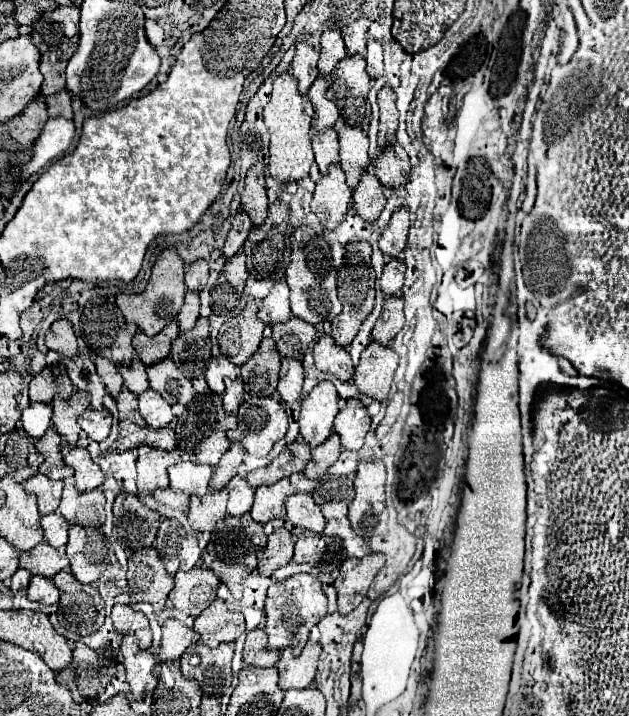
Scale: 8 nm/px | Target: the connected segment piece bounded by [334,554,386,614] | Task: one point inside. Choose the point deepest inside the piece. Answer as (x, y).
(356, 574)

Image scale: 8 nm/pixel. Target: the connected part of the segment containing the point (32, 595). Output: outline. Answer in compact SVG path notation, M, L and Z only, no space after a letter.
M32 576L28 586L28 598L38 600L42 604L54 604L60 598L60 590L54 586L50 578L44 576Z

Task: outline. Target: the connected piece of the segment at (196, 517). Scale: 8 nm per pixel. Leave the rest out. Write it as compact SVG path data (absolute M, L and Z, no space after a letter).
M228 488L208 490L208 494L204 496L190 496L188 520L192 528L202 532L214 530L216 522L226 516L226 500L228 500Z

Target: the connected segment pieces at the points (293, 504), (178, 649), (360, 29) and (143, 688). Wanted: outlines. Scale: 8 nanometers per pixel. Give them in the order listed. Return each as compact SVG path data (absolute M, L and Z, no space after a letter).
M302 492L290 494L286 498L286 514L294 526L308 528L316 534L322 534L322 530L326 526L320 506L314 502L314 498L310 494L302 494Z
M168 616L166 622L162 624L162 644L160 644L158 658L162 662L178 660L184 654L184 650L198 640L200 636L196 634L194 628L188 628L184 622Z
M360 16L346 28L342 28L344 44L348 54L364 54L366 50L366 32L368 32L368 18Z
M126 634L122 638L120 650L124 654L124 666L126 666L126 676L128 676L132 694L136 700L142 700L158 684L158 676L154 674L156 656L152 650L140 650L132 634Z

